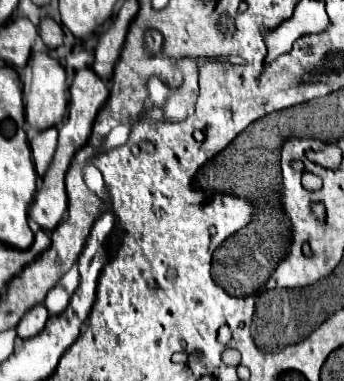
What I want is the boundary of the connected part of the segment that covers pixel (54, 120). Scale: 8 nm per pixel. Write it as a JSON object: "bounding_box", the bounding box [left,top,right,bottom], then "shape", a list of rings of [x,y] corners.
{"bounding_box":[24,53,68,131],"shape":[[[34,53],[30,93],[24,97],[28,123],[40,131],[60,125],[68,103],[66,91],[66,71],[58,59],[48,53]]]}

